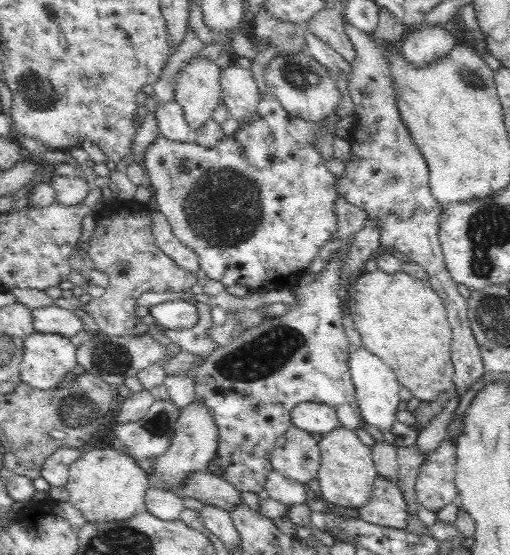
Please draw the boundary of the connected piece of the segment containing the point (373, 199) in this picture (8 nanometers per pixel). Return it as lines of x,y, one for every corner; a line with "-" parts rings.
346,20
346,31
356,50
352,62
353,74
348,80
348,89
355,103
354,116
359,118
359,128
351,134
351,152
353,157
345,163
345,170
337,178
337,190
351,204
359,206
367,212
367,219
378,226
379,242
382,251
389,250
401,257
411,260
423,267
429,275
429,284
441,295
445,309
449,312
449,320
453,326
453,364
455,364
454,388
462,396
483,376
484,363
482,353
473,334
468,319
467,299
457,291
457,283
450,277
446,267
442,244
439,240
440,216
443,205
433,196
429,184
429,167
427,160
418,149
411,133
407,130
397,110
394,88
388,76
388,64
384,60
384,52
372,39
371,34
355,29

